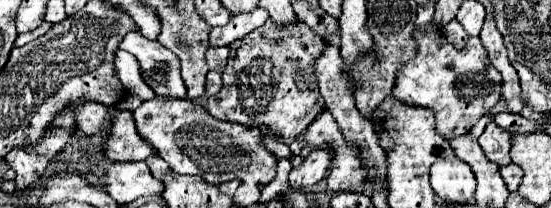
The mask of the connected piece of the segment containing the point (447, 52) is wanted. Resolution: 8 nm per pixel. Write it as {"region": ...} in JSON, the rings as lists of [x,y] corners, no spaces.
{"region":[[[435,26],[415,30],[413,34],[417,40],[417,58],[397,74],[393,96],[403,104],[431,108],[437,120],[437,134],[441,134],[445,140],[463,136],[493,108],[493,104],[497,104],[501,96],[501,76],[489,62],[487,50],[479,38],[469,38],[467,46],[457,50]]]}

